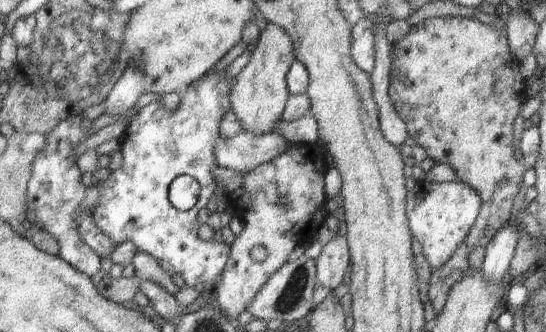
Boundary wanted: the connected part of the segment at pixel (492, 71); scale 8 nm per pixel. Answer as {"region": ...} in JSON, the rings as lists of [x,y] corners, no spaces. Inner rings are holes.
{"region":[[[445,16],[443,18],[430,18],[426,19],[424,22],[420,22],[415,26],[412,26],[410,33],[402,39],[402,41],[398,41],[398,43],[394,44],[394,49],[392,49],[391,55],[392,65],[391,65],[391,76],[389,79],[389,88],[388,95],[390,97],[390,101],[394,109],[396,109],[396,113],[398,117],[404,121],[407,127],[407,133],[414,137],[416,144],[419,143],[426,149],[427,157],[431,157],[435,163],[444,163],[446,165],[450,165],[451,169],[454,169],[454,173],[456,173],[456,177],[458,180],[462,181],[462,183],[466,183],[468,187],[472,187],[476,193],[478,193],[478,197],[481,199],[481,208],[472,225],[472,229],[470,229],[470,233],[466,235],[466,239],[464,243],[454,251],[454,255],[440,267],[440,269],[432,269],[432,273],[429,279],[428,286],[428,295],[431,301],[432,307],[434,307],[434,311],[436,316],[440,315],[440,311],[444,309],[444,305],[446,303],[446,299],[448,299],[448,293],[450,293],[450,289],[452,289],[452,285],[458,283],[468,271],[470,271],[470,263],[468,263],[468,253],[470,250],[474,249],[474,247],[486,247],[488,243],[492,241],[492,238],[506,225],[506,221],[508,221],[510,215],[510,211],[514,205],[514,199],[520,191],[520,187],[522,185],[522,177],[527,168],[522,163],[522,160],[516,159],[514,156],[514,146],[513,146],[513,125],[514,119],[518,117],[520,114],[520,105],[527,100],[526,93],[526,79],[522,77],[520,74],[520,62],[516,60],[511,52],[509,47],[508,39],[507,39],[507,31],[505,29],[501,29],[500,27],[492,27],[486,23],[482,23],[475,17],[467,18],[461,16]]]}

